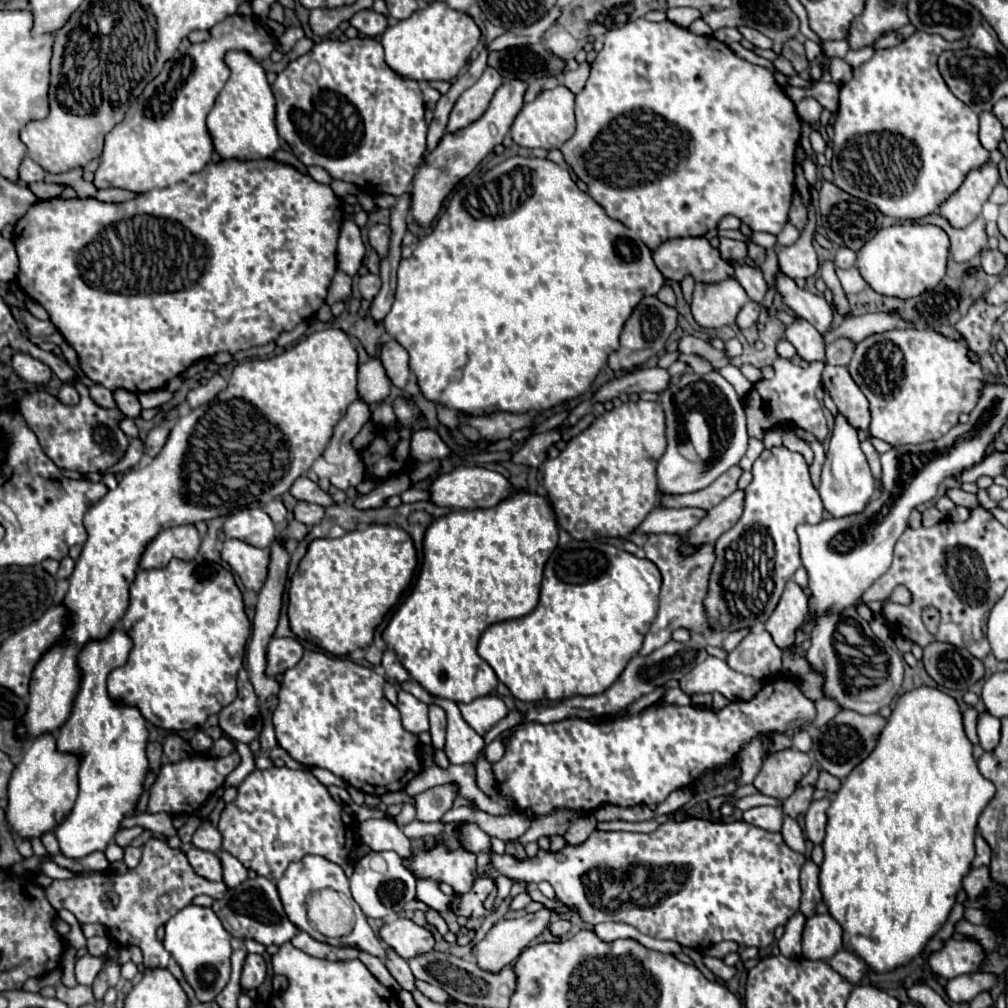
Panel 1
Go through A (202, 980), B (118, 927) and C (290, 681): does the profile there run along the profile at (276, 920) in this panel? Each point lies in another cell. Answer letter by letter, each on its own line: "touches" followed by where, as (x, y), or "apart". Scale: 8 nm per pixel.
A: touches (221, 922)
B: touches (222, 896)
C: apart

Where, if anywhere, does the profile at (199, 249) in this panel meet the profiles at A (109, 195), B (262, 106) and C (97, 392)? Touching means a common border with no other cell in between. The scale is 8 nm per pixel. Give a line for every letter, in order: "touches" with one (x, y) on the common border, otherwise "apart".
A: touches (115, 202)
B: touches (247, 159)
C: touches (104, 386)

